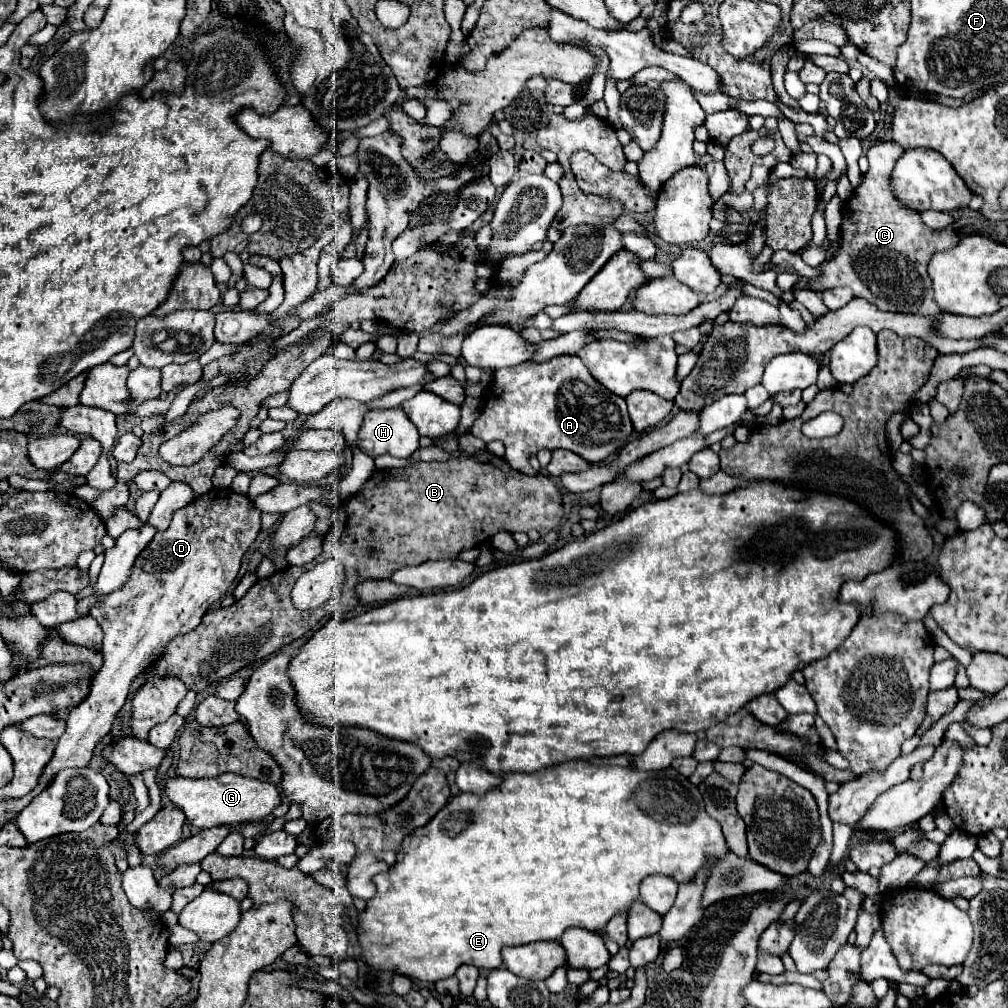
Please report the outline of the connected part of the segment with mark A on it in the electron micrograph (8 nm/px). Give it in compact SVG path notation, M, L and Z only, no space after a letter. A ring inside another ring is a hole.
M563 354L549 362L523 362L497 370L483 410L471 426L471 434L485 444L501 440L507 448L507 462L523 474L533 474L529 466L531 452L565 448L589 464L597 464L629 442L633 426L625 400L609 394L607 388L589 374L581 358ZM597 422L605 422L607 428L599 430Z

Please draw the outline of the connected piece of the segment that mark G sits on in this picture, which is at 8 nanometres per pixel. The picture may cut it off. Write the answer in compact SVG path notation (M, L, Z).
M221 774L215 778L171 778L165 782L167 798L179 806L185 814L189 824L199 830L213 828L213 826L237 826L245 822L261 822L265 820L275 806L281 804L279 790L275 784L267 784L255 778L245 778L239 774Z

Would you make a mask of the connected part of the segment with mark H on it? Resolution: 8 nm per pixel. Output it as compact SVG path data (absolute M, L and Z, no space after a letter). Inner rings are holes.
M389 408L389 410L369 410L363 418L357 448L369 456L381 456L391 454L395 458L409 458L419 448L419 434L413 422L403 414L401 408Z

